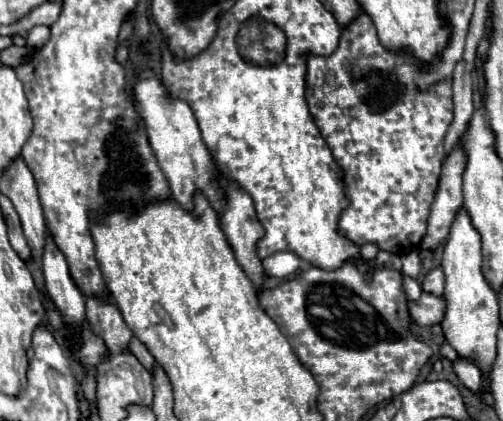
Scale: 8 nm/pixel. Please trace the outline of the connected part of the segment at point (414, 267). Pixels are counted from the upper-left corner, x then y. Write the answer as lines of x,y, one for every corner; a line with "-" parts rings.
416,249
402,255
402,273
404,273
406,277
418,279
420,269
422,269
422,263
420,263
420,257
418,257
418,251
416,251

